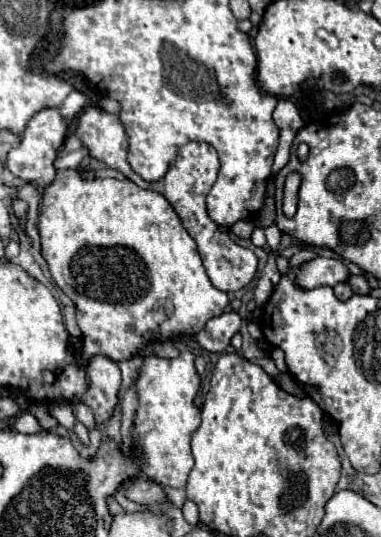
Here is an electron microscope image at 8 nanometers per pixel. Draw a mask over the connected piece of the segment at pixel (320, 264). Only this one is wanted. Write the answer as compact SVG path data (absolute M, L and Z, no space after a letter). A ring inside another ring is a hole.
M314 258L298 268L294 284L300 290L312 290L318 286L336 286L348 278L348 268L334 258Z

